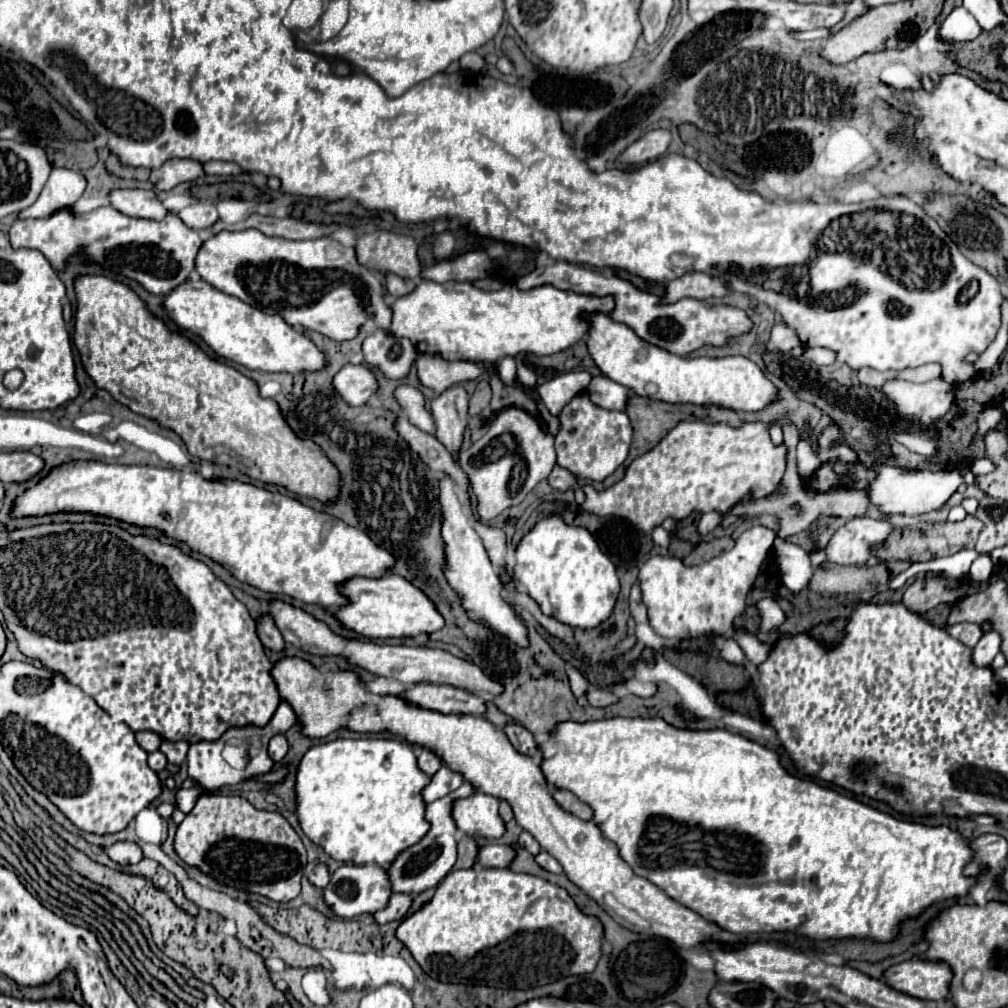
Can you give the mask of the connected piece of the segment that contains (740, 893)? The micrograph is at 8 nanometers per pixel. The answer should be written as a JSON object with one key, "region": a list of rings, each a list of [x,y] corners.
{"region":[[[614,717],[614,719],[588,721],[588,723],[566,721],[566,723],[560,723],[550,735],[552,735],[552,739],[540,745],[540,751],[542,751],[542,763],[540,763],[540,767],[542,767],[542,773],[544,773],[544,777],[546,777],[546,781],[548,781],[548,785],[554,785],[554,787],[572,791],[580,801],[588,803],[588,805],[594,809],[594,819],[592,819],[592,821],[600,827],[600,831],[602,831],[610,841],[614,841],[614,843],[618,845],[620,857],[632,867],[632,871],[634,871],[636,875],[648,879],[650,883],[654,883],[656,887],[660,887],[670,899],[674,899],[674,901],[678,901],[680,905],[684,905],[684,907],[692,909],[694,913],[702,915],[706,921],[718,925],[718,927],[724,929],[724,931],[736,933],[736,935],[774,933],[774,931],[792,931],[792,933],[794,933],[794,931],[800,927],[800,935],[804,935],[804,937],[808,937],[808,939],[818,939],[818,941],[826,941],[826,939],[850,939],[850,937],[854,937],[854,939],[866,939],[866,937],[870,937],[870,939],[874,939],[874,941],[878,941],[878,943],[888,943],[888,941],[892,941],[892,939],[898,935],[900,923],[902,923],[904,919],[916,919],[926,907],[930,907],[930,905],[934,905],[934,903],[940,903],[940,901],[946,901],[946,899],[956,899],[956,897],[966,897],[966,895],[972,891],[972,887],[974,887],[982,877],[988,875],[986,869],[982,869],[978,875],[970,875],[970,877],[964,875],[964,867],[972,861],[974,853],[972,853],[972,847],[968,845],[968,841],[966,841],[958,831],[952,831],[952,829],[948,829],[948,827],[944,827],[944,825],[942,825],[942,827],[926,827],[926,825],[922,825],[922,823],[900,821],[900,819],[894,819],[894,817],[888,815],[888,813],[880,813],[880,811],[876,811],[876,809],[872,809],[872,807],[868,807],[868,805],[864,805],[864,803],[858,803],[858,801],[854,801],[854,799],[850,799],[850,797],[844,797],[844,795],[840,795],[840,793],[836,793],[836,791],[832,791],[832,789],[828,789],[828,787],[822,787],[822,785],[818,785],[818,783],[814,783],[814,781],[810,781],[810,779],[794,777],[794,775],[790,775],[790,773],[786,773],[786,771],[782,769],[776,751],[766,749],[766,747],[762,747],[762,745],[758,745],[758,743],[754,743],[754,741],[748,741],[748,739],[742,737],[742,735],[730,733],[730,731],[726,731],[726,729],[690,731],[690,729],[676,729],[676,727],[672,727],[670,723],[666,723],[666,721],[660,719],[660,717],[654,717],[654,719],[642,719],[642,717],[636,717],[636,719],[622,719],[622,717]]]}

